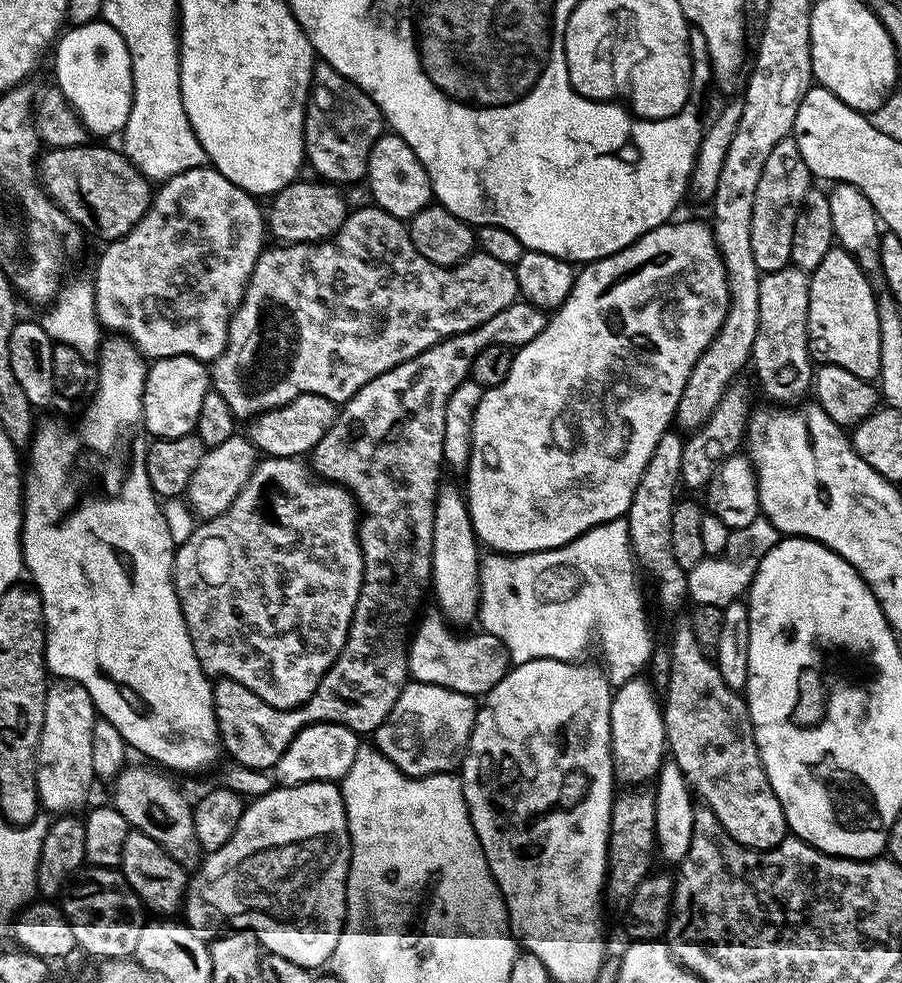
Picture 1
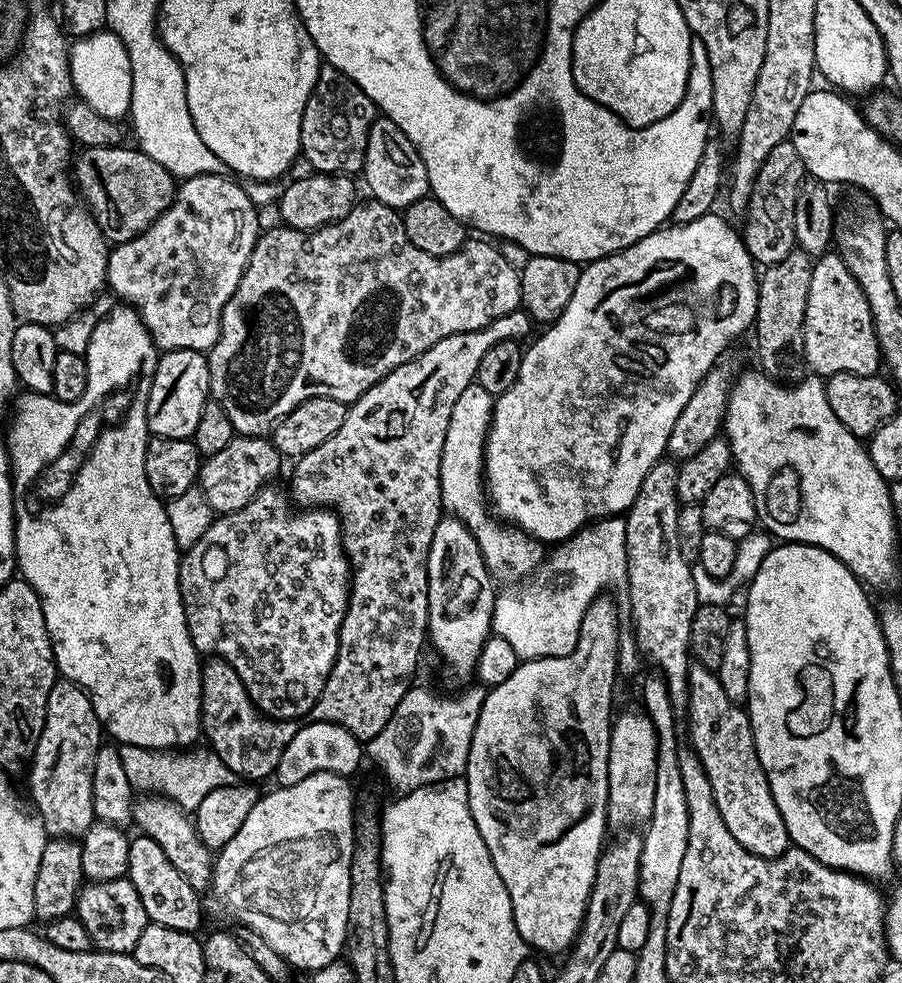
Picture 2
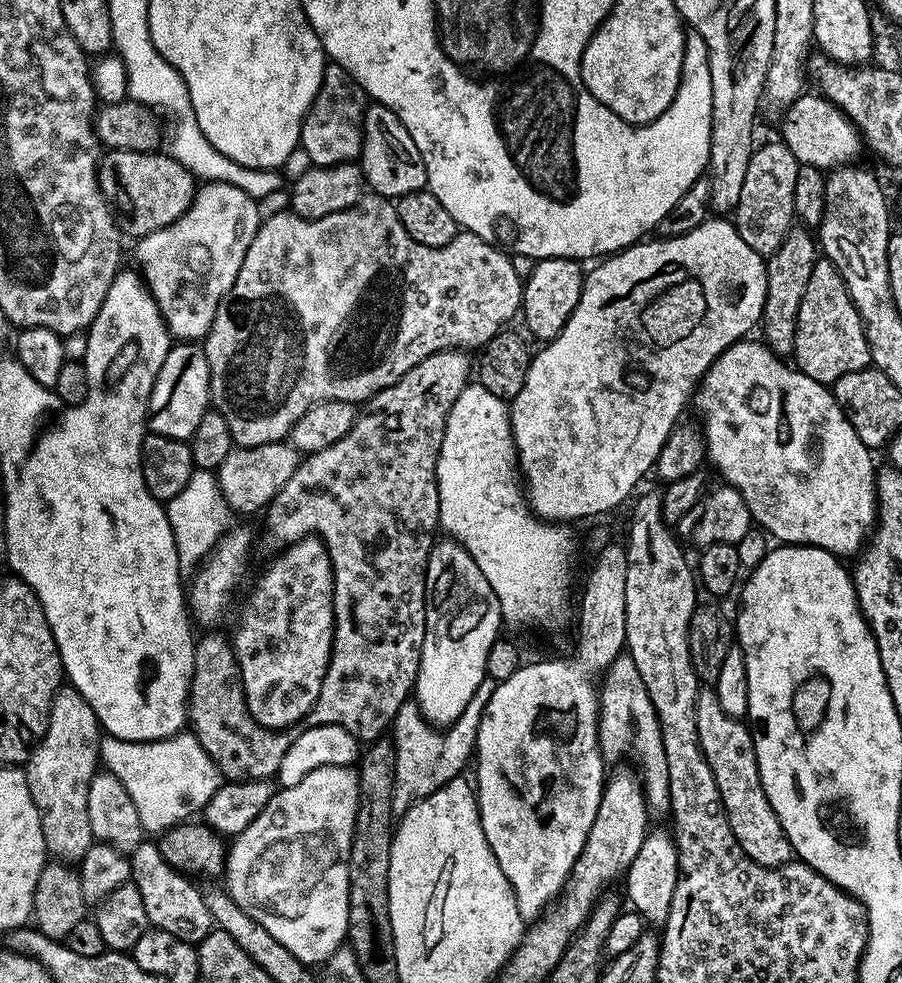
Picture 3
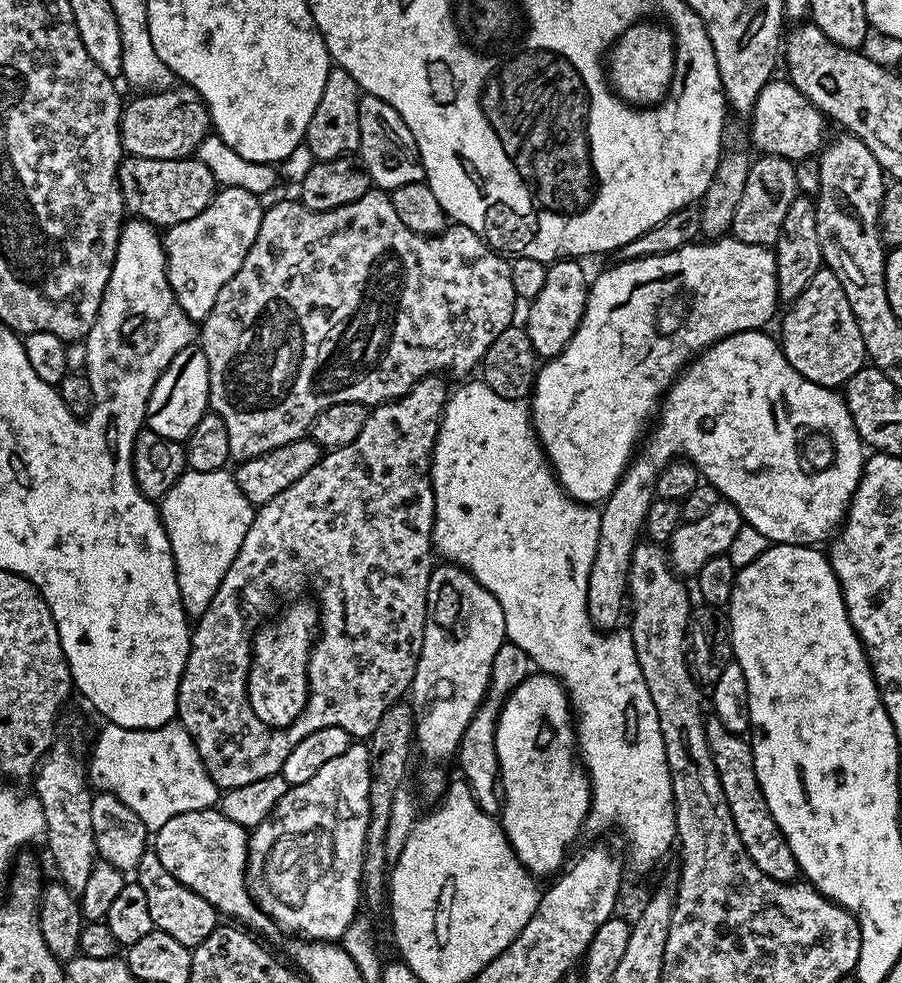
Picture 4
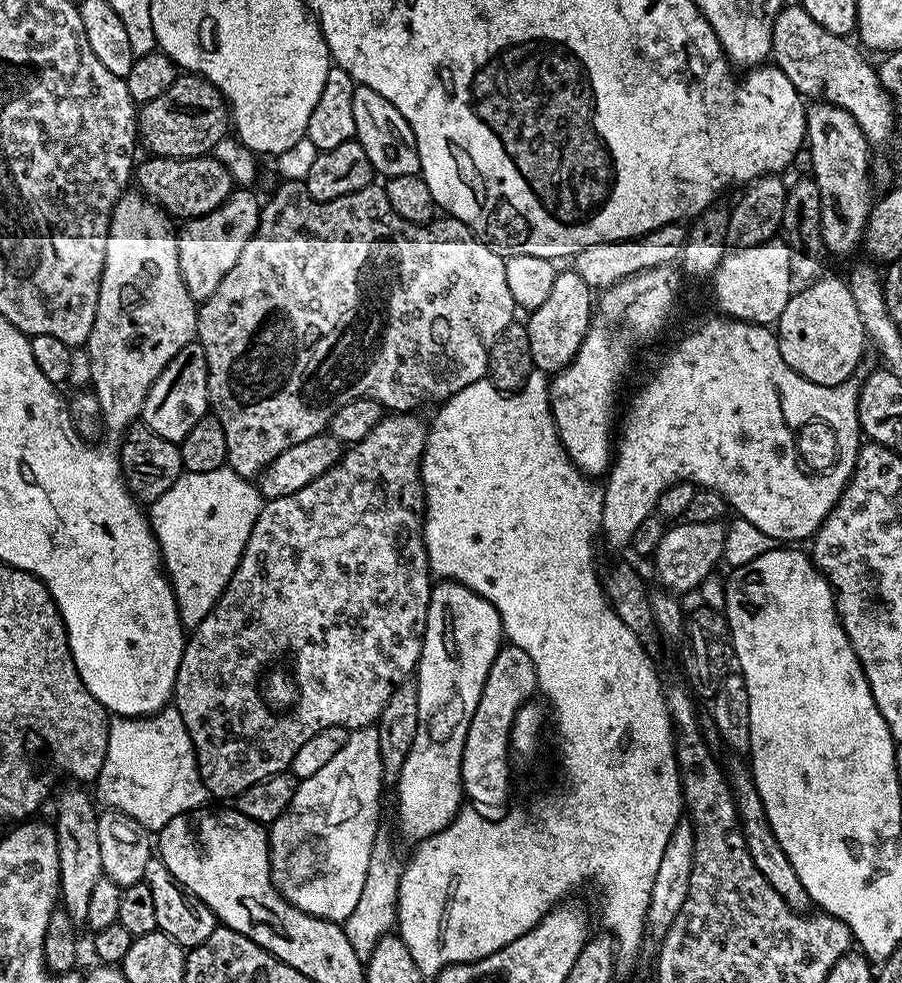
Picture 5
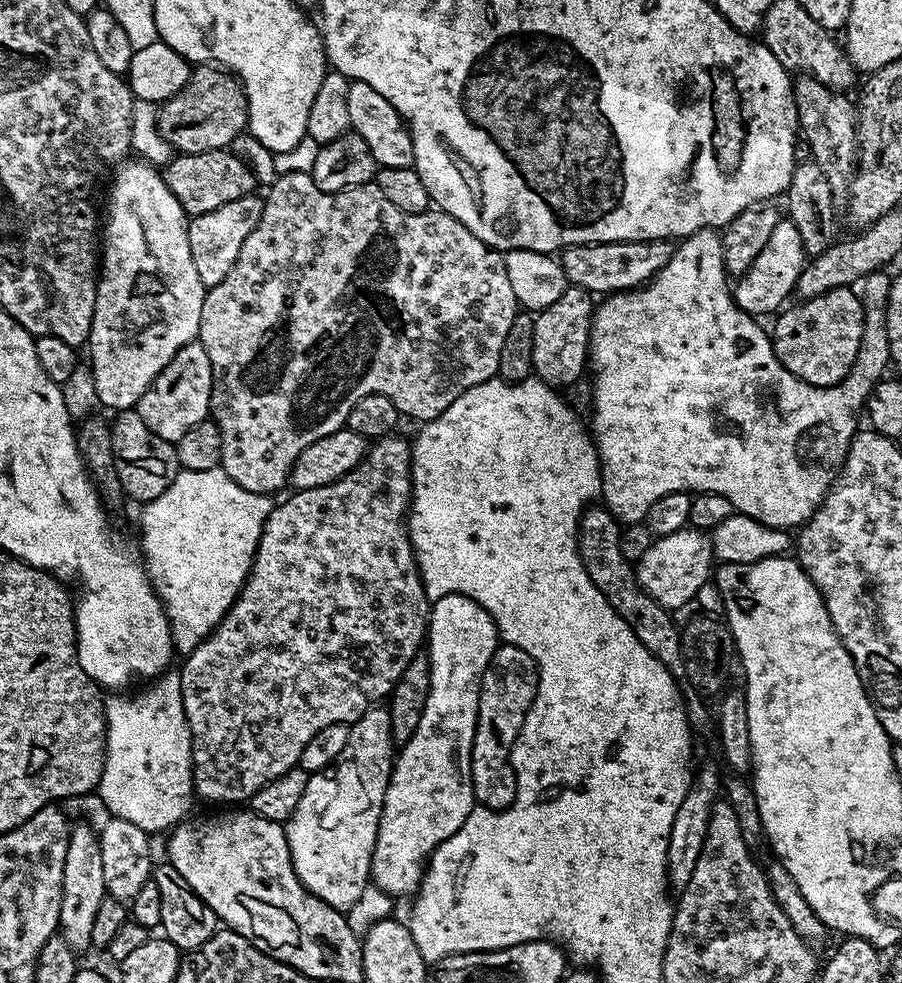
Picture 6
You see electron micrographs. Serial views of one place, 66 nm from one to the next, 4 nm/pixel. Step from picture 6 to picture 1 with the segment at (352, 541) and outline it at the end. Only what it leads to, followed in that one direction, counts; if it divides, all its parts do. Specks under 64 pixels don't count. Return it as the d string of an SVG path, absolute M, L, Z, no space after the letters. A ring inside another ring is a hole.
M518 298L510 306L506 306L506 310L494 314L494 318L482 322L482 326L478 326L469 332L463 332L457 336L446 338L442 342L430 346L422 354L418 354L414 358L410 358L406 362L402 362L398 366L386 370L386 374L378 374L378 378L374 378L369 384L362 386L362 390L355 392L350 399L343 401L342 407L337 411L334 426L330 426L330 430L326 430L326 438L322 438L322 442L318 442L316 449L310 453L310 467L321 481L340 484L342 487L347 488L348 491L352 493L352 497L355 498L359 511L362 513L358 520L358 531L360 534L360 549L364 555L364 585L360 588L358 602L354 606L354 618L350 622L348 637L344 643L344 649L340 651L340 657L332 663L332 669L322 678L322 682L316 687L314 694L309 700L298 708L285 710L270 706L266 702L262 702L262 698L258 698L258 694L254 694L246 686L242 686L242 682L234 682L233 680L220 678L213 683L212 701L214 702L214 714L216 715L218 730L220 731L220 743L226 756L229 756L227 758L229 761L241 764L247 768L259 768L261 770L275 769L278 758L282 758L286 746L290 746L292 739L295 738L307 724L344 724L351 732L357 734L365 734L364 732L372 734L375 733L378 726L382 726L386 714L390 714L394 702L398 702L398 694L404 689L404 685L409 683L408 645L410 643L410 629L417 619L416 611L420 608L420 595L422 595L423 592L427 593L429 591L432 582L434 506L436 505L436 493L439 492L442 483L440 468L442 469L442 465L444 464L446 406L448 405L450 394L462 381L469 379L472 370L472 360L478 358L478 354L483 348L501 344L502 346L515 350L526 346L526 342L534 342L534 338L538 338L538 334L542 334L542 330L546 330L548 317L549 313L545 311L545 309L534 306L529 300Z

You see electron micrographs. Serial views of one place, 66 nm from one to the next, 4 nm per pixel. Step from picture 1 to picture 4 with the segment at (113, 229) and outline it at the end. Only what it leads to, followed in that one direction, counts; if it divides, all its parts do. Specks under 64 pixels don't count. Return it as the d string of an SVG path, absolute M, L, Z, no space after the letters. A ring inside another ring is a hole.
M128 156L120 165L120 189L124 195L124 207L135 219L144 220L160 230L167 230L178 222L186 222L194 218L194 214L202 214L206 206L215 198L218 185L210 166L206 166L199 158L183 160L155 160L154 158L138 158Z

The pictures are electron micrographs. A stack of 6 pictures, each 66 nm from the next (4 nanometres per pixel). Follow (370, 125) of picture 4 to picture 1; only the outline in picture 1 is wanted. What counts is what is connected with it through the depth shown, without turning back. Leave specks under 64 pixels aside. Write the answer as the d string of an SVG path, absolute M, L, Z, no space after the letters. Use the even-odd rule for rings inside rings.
M385 131L370 150L368 159L368 174L366 184L372 187L372 196L375 207L386 210L391 216L396 216L405 222L411 220L418 210L422 210L428 204L433 203L432 183L414 150L406 146L402 137L395 132Z

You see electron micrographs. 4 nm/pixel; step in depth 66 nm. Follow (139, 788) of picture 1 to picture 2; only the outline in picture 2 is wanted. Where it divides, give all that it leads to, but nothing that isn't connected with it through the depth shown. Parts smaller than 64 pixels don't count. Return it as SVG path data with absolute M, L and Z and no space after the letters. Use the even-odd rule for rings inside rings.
M148 794L133 805L133 823L143 835L152 837L166 853L174 868L182 874L191 889L204 894L211 889L213 866L215 864L212 850L198 838L193 819L176 803L164 796Z

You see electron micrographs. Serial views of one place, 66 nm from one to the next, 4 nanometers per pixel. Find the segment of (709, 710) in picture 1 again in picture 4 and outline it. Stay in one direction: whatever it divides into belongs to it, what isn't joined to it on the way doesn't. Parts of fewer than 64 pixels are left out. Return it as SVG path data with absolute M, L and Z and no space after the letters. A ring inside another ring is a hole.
M715 718L705 723L704 729L722 782L722 794L726 794L726 802L730 802L730 814L734 814L734 826L738 826L738 838L742 838L746 854L750 854L754 866L758 866L762 874L780 884L793 883L798 876L794 850L790 850L790 842L786 842L778 822L774 822L774 814L770 814L770 806L766 806L766 794L762 794L762 786L758 786L758 774L754 770L751 743L741 733L726 730L726 726Z

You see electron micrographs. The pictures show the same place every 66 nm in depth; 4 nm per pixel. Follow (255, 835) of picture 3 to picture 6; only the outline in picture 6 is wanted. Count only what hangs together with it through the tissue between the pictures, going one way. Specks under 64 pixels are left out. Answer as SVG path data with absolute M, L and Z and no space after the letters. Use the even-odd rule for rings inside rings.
M370 706L362 718L349 727L346 746L342 754L338 754L330 774L314 772L309 775L298 806L284 824L298 878L309 892L331 908L351 908L370 884L372 851L393 763L390 714L387 707Z

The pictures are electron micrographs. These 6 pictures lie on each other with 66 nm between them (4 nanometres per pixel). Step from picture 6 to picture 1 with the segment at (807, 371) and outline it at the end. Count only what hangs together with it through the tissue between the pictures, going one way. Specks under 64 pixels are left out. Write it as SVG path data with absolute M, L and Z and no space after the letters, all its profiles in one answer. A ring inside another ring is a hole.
M841 246L831 248L810 272L808 350L813 361L842 366L858 378L875 381L880 375L878 296L859 262Z

